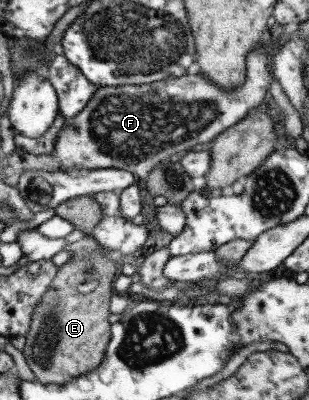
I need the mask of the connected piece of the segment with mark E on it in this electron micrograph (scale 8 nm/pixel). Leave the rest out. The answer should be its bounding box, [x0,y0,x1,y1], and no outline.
[22,248,119,384]

